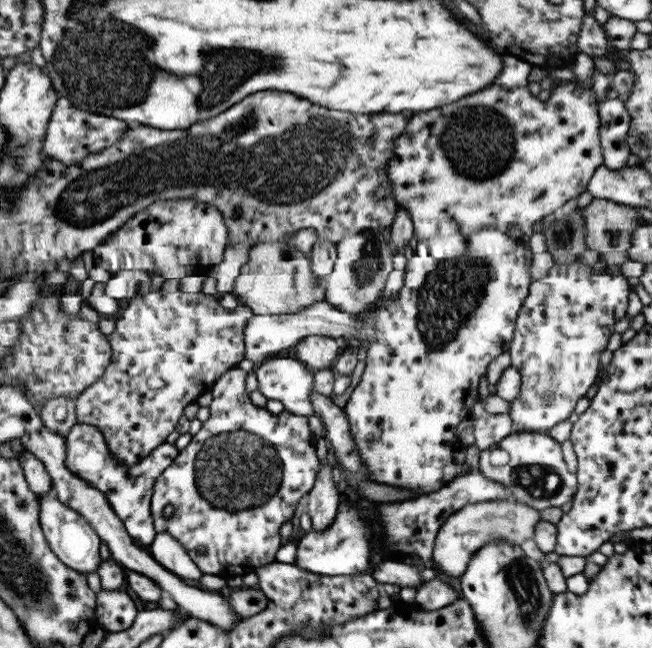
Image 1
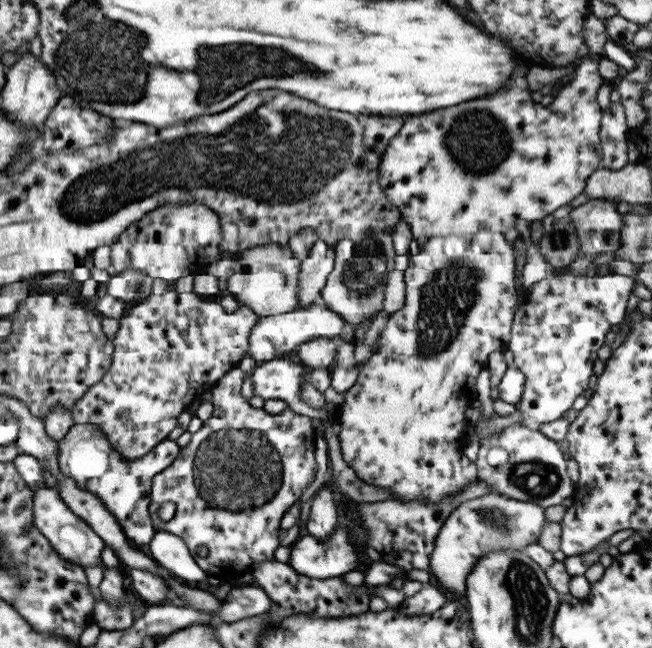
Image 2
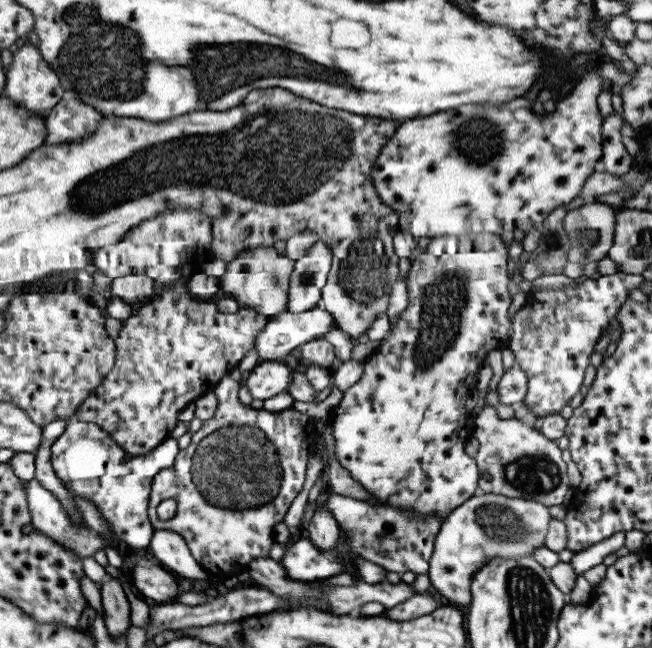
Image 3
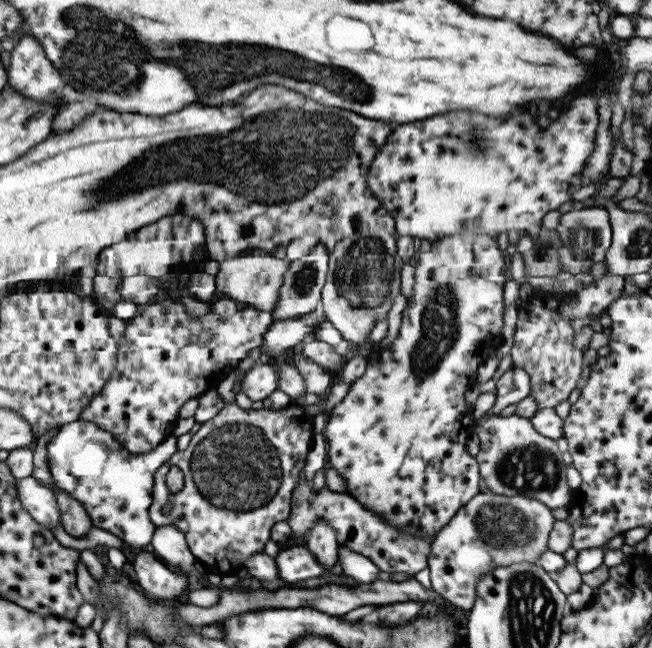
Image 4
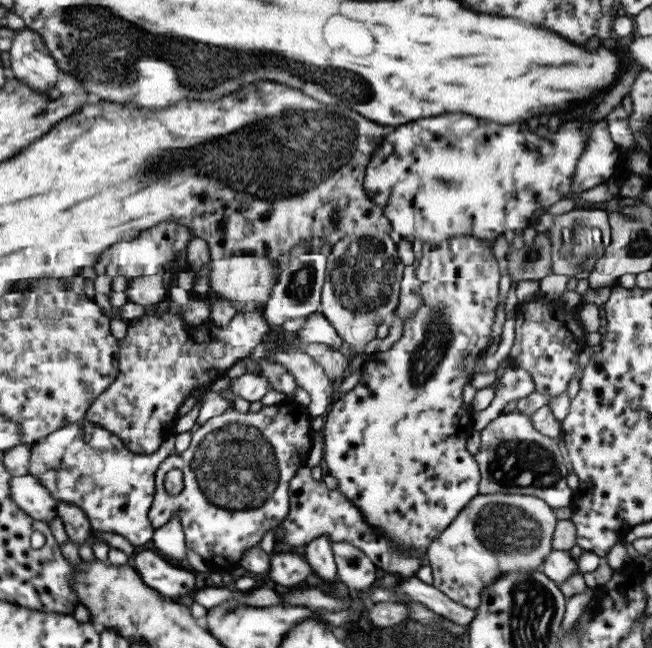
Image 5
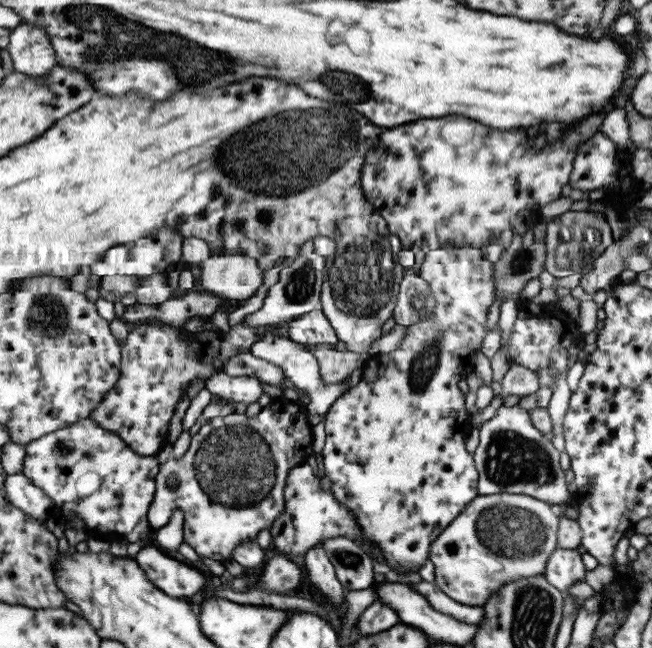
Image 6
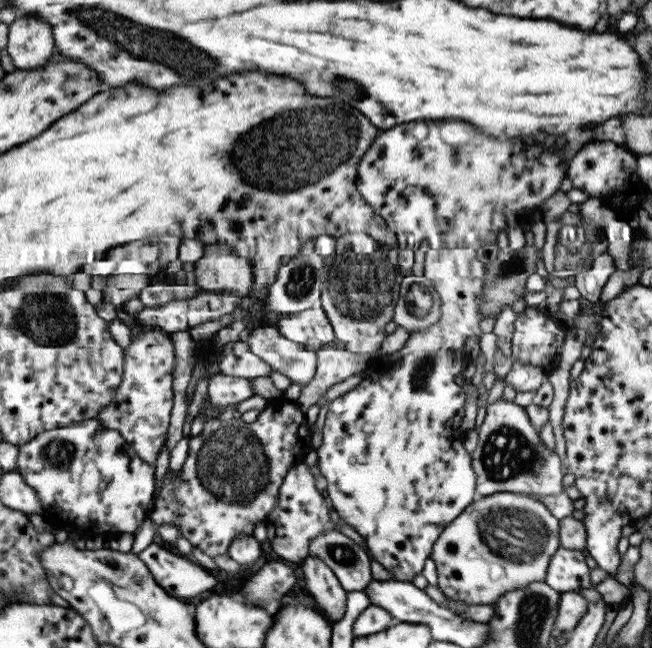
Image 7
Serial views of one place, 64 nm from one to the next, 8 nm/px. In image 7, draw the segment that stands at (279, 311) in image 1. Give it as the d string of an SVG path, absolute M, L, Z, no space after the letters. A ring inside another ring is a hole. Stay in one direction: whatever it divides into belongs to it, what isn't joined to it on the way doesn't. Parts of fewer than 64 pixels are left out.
M203 244L201 258L193 263L196 285L203 291L229 291L246 296L253 282L252 268L248 260L235 255L226 244Z

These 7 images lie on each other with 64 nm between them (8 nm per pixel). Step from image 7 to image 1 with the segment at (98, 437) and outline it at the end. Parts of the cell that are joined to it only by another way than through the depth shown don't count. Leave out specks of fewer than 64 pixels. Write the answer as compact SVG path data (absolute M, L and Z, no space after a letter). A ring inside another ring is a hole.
M75 423L64 436L64 465L71 474L84 480L105 496L115 516L123 523L127 534L138 546L148 546L152 541L154 526L150 515L150 496L152 484L161 472L177 456L178 450L173 443L158 444L137 464L130 467L118 463L109 452L103 435L90 424Z

